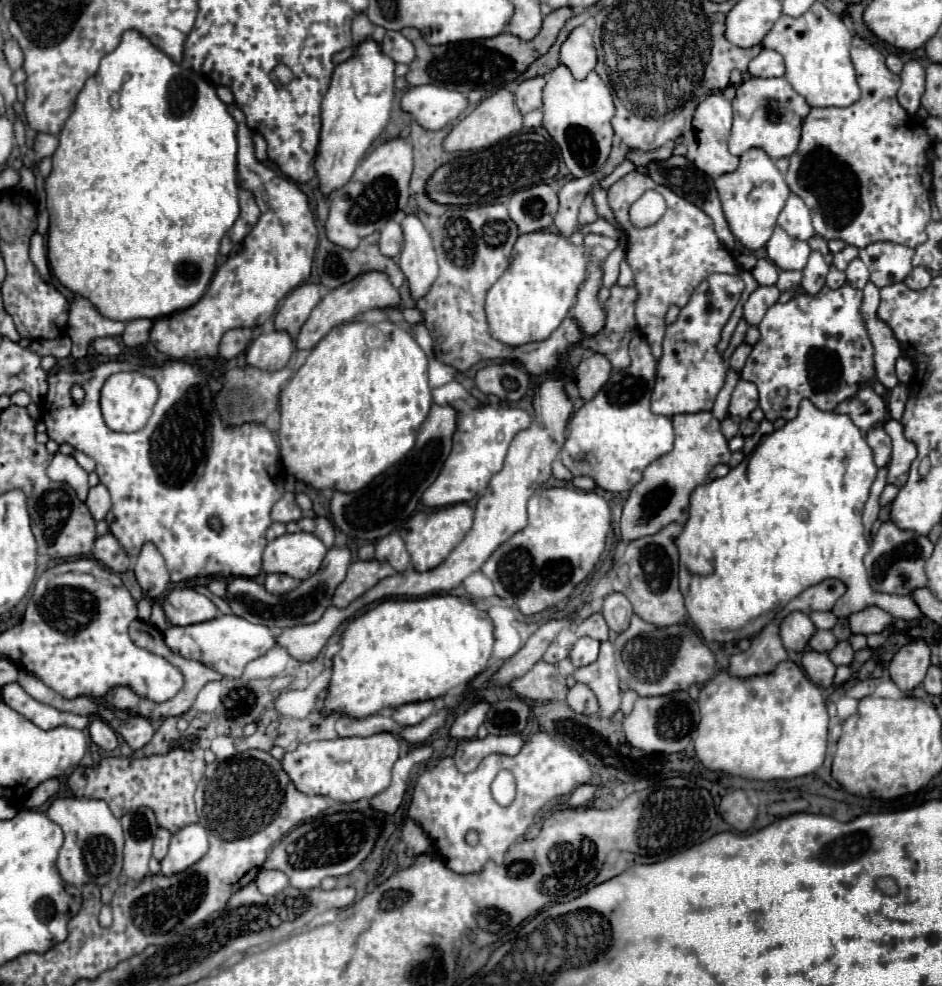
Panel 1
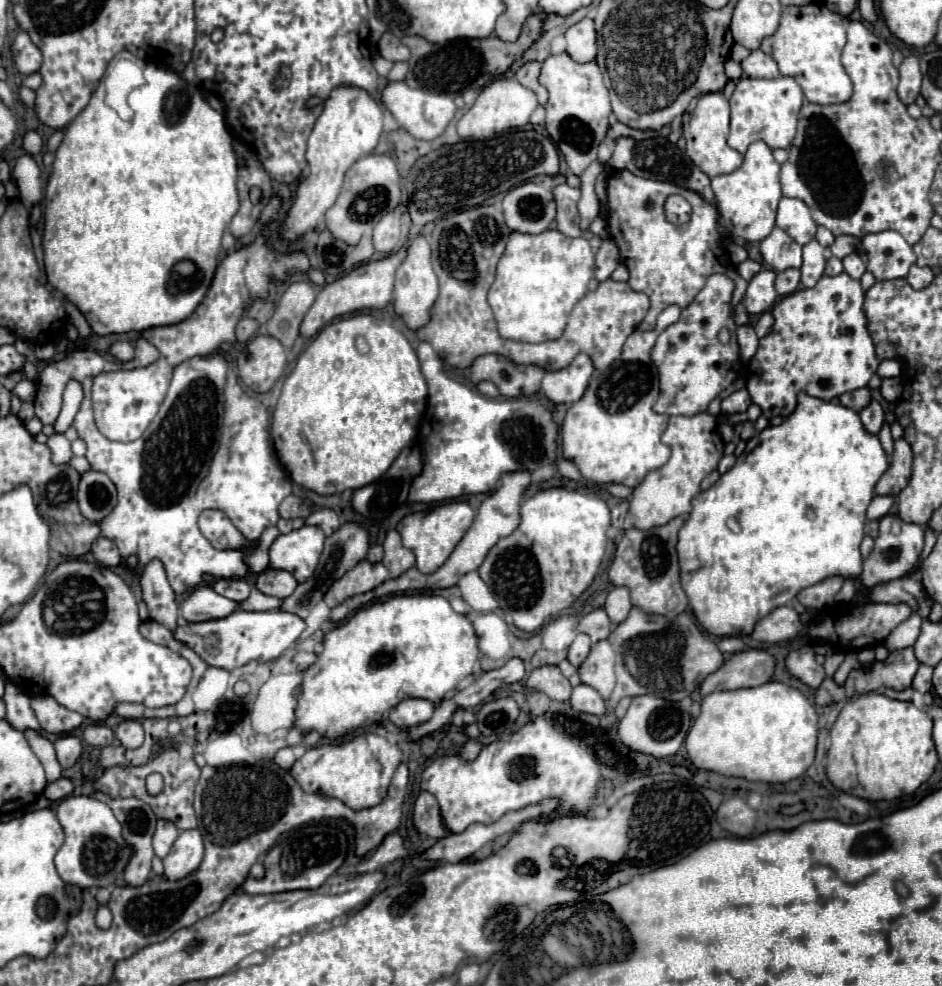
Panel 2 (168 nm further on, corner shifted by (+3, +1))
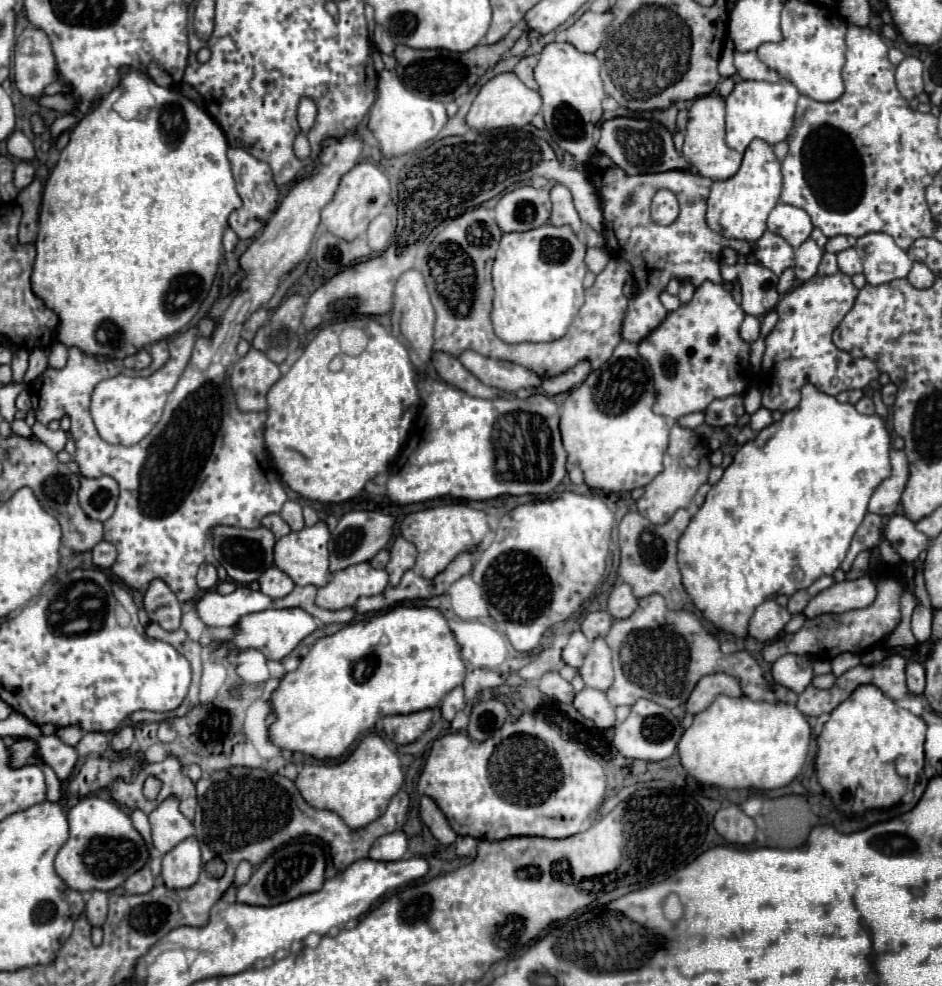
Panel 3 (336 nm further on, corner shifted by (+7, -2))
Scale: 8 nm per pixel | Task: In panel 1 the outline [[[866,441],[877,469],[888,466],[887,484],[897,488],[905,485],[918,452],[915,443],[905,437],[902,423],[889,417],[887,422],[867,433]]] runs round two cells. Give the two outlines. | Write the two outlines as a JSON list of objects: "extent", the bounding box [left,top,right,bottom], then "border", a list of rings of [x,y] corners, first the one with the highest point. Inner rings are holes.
[{"extent":[884,417,917,488],"border":[[[889,417],[884,423],[884,430],[892,441],[892,453],[886,477],[887,484],[900,488],[905,485],[910,467],[917,458],[917,446],[905,437],[903,425],[899,420]]]},{"extent":[866,424,892,469],"border":[[[884,424],[876,425],[866,436],[867,445],[873,453],[873,461],[877,469],[888,466],[892,453],[892,441],[884,430]]]}]

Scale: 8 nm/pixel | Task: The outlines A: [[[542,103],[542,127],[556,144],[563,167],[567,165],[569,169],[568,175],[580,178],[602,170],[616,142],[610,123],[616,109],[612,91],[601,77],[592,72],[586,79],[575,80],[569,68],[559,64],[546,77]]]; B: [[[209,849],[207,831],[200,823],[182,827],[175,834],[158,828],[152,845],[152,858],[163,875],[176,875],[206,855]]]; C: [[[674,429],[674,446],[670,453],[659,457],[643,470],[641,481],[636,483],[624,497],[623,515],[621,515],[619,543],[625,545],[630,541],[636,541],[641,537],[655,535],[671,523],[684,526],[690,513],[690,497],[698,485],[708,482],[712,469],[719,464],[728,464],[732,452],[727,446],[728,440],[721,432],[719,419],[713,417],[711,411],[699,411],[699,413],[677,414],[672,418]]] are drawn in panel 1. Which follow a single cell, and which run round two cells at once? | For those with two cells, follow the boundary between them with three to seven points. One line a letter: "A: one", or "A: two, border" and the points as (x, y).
A: one
B: two, border (172, 834), (166, 855), (157, 863)
C: one

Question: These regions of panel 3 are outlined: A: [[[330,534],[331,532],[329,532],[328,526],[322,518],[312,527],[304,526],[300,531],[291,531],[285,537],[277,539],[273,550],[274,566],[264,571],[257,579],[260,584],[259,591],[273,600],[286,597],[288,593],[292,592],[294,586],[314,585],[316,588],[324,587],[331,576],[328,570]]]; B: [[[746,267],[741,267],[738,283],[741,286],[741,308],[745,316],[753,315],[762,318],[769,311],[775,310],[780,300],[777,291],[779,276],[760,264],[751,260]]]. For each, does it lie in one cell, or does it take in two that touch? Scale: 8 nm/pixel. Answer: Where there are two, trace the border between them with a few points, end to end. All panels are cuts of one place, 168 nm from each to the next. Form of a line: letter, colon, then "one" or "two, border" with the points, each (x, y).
A: two, border (274, 566), (279, 568), (295, 585)
B: one

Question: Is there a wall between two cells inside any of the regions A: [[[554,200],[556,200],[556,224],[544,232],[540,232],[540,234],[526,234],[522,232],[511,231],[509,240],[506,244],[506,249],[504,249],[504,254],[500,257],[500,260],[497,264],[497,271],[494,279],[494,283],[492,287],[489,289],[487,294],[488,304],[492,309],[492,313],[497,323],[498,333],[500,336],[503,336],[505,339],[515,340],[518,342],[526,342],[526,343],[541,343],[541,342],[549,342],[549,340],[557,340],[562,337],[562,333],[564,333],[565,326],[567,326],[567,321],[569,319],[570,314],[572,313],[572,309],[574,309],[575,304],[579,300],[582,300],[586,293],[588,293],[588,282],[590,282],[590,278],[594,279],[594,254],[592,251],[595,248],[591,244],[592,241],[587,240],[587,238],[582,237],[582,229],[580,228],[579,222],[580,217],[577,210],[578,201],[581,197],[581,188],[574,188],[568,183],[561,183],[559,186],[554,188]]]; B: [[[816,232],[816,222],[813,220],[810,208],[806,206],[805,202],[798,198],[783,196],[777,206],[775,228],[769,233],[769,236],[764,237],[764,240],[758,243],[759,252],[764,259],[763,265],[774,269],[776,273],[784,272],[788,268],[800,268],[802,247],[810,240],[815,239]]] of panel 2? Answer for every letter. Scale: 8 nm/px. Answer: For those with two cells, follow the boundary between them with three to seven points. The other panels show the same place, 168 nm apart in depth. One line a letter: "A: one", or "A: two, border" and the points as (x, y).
A: two, border (552, 227), (559, 229), (567, 235), (581, 237)
B: two, border (775, 226), (781, 227), (802, 246)

